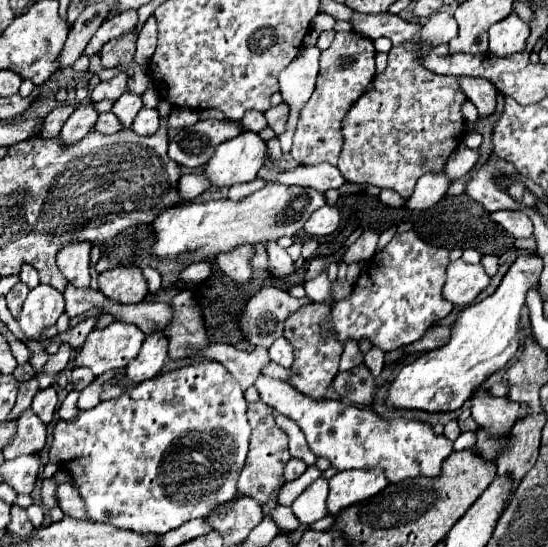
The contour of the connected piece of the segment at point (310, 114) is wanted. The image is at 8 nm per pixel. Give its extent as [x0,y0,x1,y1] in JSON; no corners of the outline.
[291,32,375,164]

